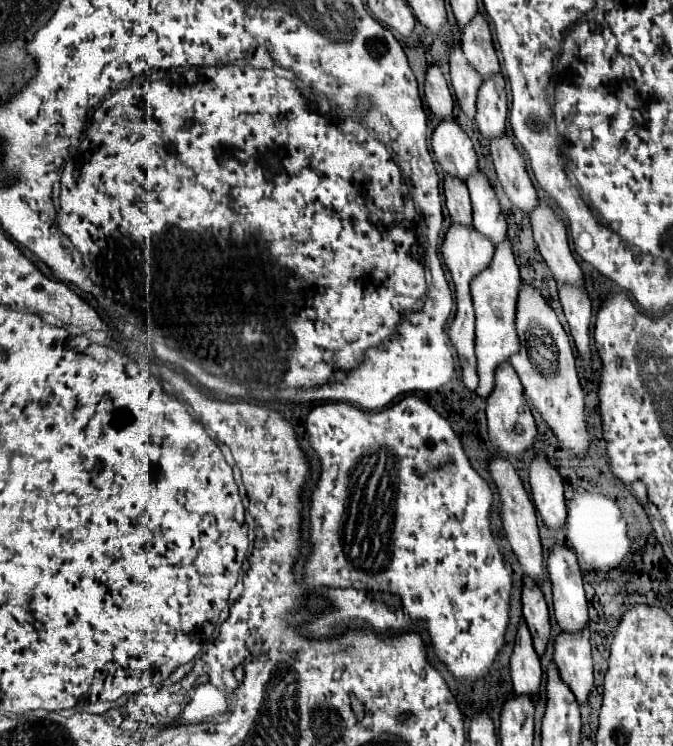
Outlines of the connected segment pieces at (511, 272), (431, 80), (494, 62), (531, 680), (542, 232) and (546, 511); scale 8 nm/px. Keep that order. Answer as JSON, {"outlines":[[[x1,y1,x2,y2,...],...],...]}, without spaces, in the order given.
{"outlines":[[[506,239,498,245,494,259,486,271,482,271,472,283,472,299,476,311,476,355,478,355,478,377,480,385,476,393,480,397,488,397,494,391,494,375,496,369,506,363,514,353,518,353,518,333,516,333,516,303,520,295,520,273,512,255,510,241]],[[430,67,426,73,426,85,424,85,424,101,428,109,440,119,452,119,452,107,454,99,450,95,448,83,438,67]],[[476,15,474,23,470,23,466,27,466,31,462,33,460,47,462,47,470,67,474,71,478,71,478,75,484,81,500,71,500,63,498,63,498,57,496,57,496,51,492,45,492,35,490,35,488,23,484,21,482,15]],[[522,621,518,627,516,647,510,659,510,675,514,683,516,695,530,695,530,699,536,703,540,697,540,685,542,685,542,667,540,659,532,647,532,637]],[[538,203,530,221,534,229,534,241,538,243,540,255,552,271,558,287,584,287,582,269,572,257,564,223,552,213,546,203]],[[536,457,530,465,530,487,538,515,550,531,562,531,566,523,564,485,558,471,544,459]]]}

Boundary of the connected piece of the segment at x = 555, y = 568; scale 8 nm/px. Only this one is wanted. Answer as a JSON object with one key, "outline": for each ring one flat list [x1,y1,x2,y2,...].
{"outline":[[560,541,550,551,550,557,548,557,548,575,550,575,550,581,552,581,554,613,556,613,556,621,562,627,562,631,578,633,578,631,586,629,588,627,588,601,586,601,586,595,584,595,580,567,578,567,576,555,564,543,560,543]]}

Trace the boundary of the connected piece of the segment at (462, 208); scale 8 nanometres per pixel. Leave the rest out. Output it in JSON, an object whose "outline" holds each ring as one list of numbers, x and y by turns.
{"outline":[[446,175,444,197,446,197,446,209,450,213,452,223,462,225,462,227,470,227,472,225,472,203,470,203,466,183]]}

